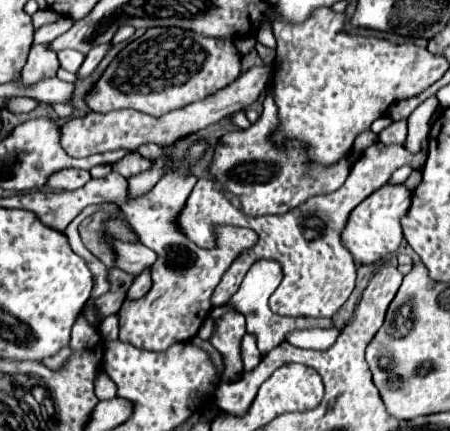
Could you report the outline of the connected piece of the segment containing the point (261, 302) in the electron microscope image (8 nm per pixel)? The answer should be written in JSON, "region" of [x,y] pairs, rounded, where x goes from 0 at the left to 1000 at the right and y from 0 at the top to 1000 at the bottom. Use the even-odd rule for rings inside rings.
{"region":[[[582,603],[582,608],[569,608],[533,673],[524,677],[524,687],[516,696],[507,696],[507,705],[520,705],[524,719],[533,729],[547,733],[547,770],[551,775],[564,775],[569,780],[569,798],[573,798],[573,812],[578,821],[596,821],[600,812],[609,812],[618,798],[627,798],[636,789],[636,780],[653,766],[689,766],[689,761],[733,761],[733,738],[636,738],[636,733],[618,733],[600,719],[596,710],[596,694],[600,684],[611,675],[627,650],[624,617],[618,617],[613,608],[600,608],[600,603]]]}

